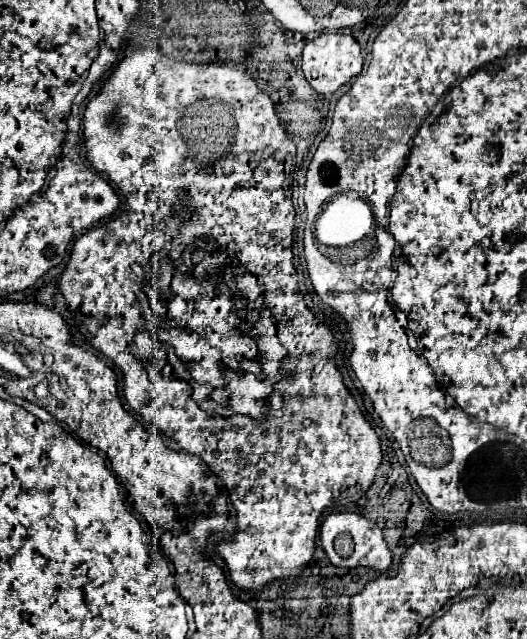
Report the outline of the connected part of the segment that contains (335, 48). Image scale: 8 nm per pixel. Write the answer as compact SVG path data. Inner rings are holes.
M338 32L336 34L320 34L318 38L310 40L304 46L304 54L302 54L304 76L318 94L336 92L340 86L344 86L346 82L350 82L354 76L360 74L362 64L364 64L364 60L360 54L360 44L350 34L338 34ZM312 72L316 72L318 76L312 78Z

